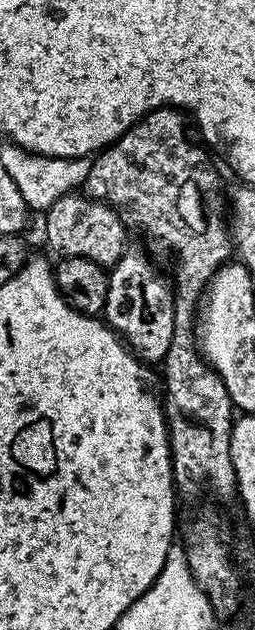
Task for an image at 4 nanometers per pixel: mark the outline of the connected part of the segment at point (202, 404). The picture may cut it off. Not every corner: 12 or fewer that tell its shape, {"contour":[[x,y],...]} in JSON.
{"contour":[[154,109],[84,193],[174,252],[164,412],[179,494],[236,493],[236,410],[196,340],[232,257],[222,181]]}

